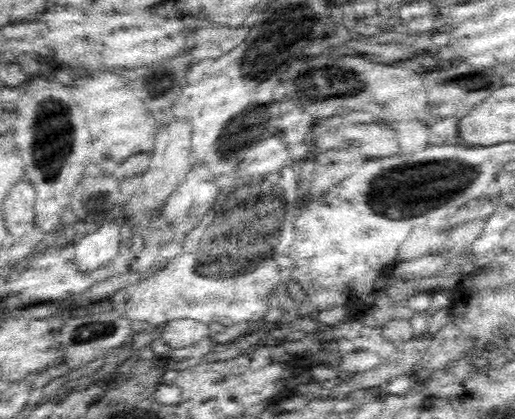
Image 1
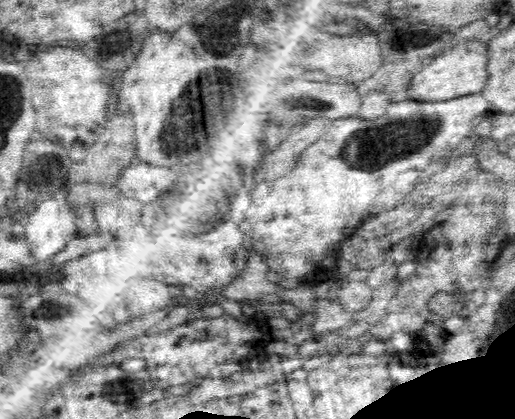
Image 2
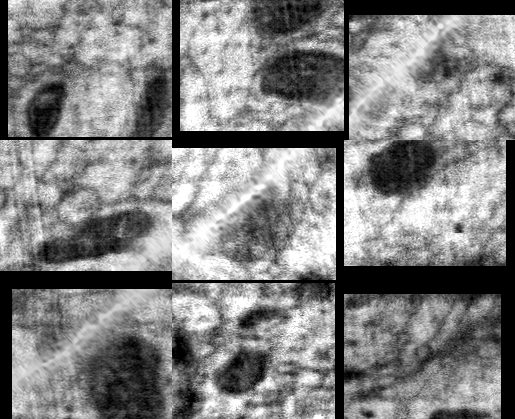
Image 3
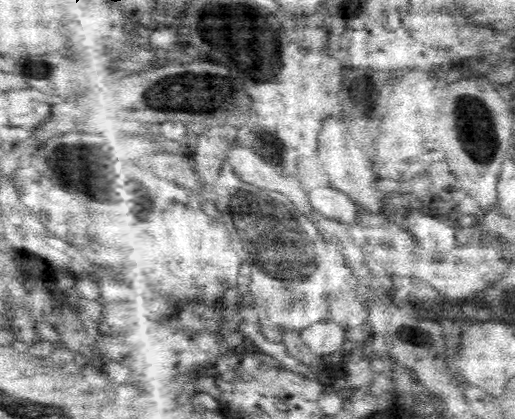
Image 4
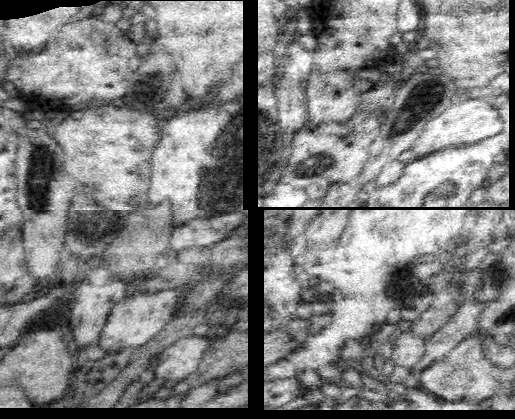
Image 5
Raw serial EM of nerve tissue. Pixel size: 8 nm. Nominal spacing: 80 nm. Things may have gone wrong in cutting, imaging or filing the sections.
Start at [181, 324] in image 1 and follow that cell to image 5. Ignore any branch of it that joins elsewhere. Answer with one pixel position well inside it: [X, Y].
[180, 359]

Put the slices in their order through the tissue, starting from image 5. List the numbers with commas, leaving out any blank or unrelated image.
5, 2, 1, 4, 3

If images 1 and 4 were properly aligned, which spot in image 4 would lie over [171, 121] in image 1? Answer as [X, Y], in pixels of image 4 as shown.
[346, 133]

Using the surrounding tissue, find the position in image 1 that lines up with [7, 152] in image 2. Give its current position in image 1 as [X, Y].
[63, 190]

